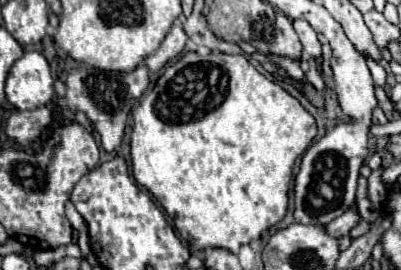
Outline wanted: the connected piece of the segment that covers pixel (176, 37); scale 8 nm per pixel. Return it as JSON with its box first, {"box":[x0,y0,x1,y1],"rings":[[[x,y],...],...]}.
{"box":[145,24,187,72],"rings":[[[177,24],[171,26],[171,30],[169,30],[169,34],[165,36],[165,40],[161,42],[161,46],[159,46],[151,56],[145,58],[147,68],[149,68],[151,72],[161,70],[171,58],[177,58],[179,54],[183,54],[185,42],[187,42],[185,30],[183,30],[181,26],[177,26]]]}

